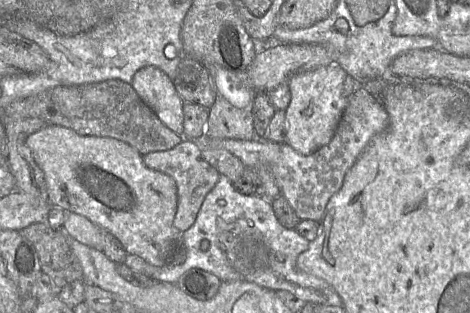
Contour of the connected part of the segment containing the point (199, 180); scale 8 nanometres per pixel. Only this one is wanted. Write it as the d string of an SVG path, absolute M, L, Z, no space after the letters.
M183 139L170 150L147 153L143 155L143 161L148 168L174 179L177 186L177 210L173 224L180 232L186 231L194 224L206 195L218 182L220 173L203 158L199 143L191 139Z

